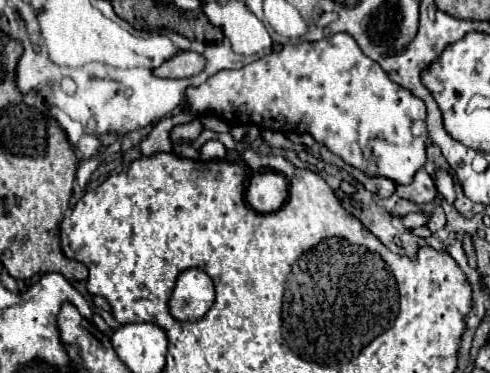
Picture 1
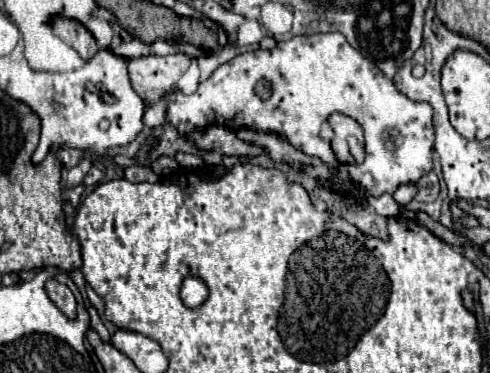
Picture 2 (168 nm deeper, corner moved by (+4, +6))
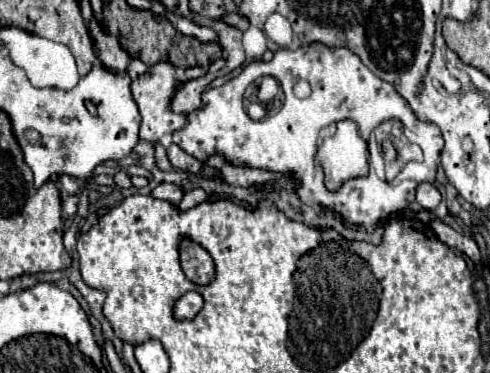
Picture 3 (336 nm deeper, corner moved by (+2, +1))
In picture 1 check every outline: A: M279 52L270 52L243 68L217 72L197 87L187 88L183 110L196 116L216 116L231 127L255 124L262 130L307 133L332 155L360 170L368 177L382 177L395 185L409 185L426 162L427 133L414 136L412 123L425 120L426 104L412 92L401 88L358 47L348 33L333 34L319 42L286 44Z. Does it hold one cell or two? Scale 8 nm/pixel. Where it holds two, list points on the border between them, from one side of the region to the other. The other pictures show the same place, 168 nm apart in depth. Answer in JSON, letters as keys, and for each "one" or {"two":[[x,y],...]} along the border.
{"A":"one"}

